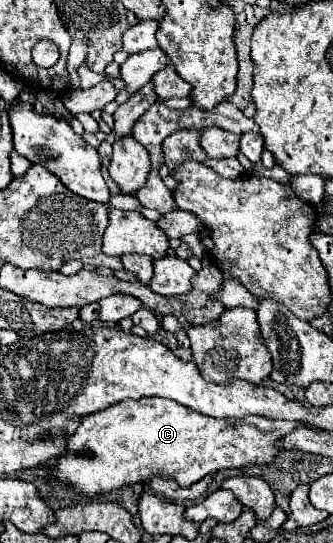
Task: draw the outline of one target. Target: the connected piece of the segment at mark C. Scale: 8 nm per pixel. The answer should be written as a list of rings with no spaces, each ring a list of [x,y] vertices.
[[[166,398],[120,400],[106,410],[84,416],[80,428],[68,438],[68,452],[52,466],[52,476],[74,486],[86,496],[146,482],[156,472],[190,486],[208,474],[248,464],[272,464],[282,452],[278,442],[296,430],[300,422],[248,416],[232,424],[226,418],[210,418]]]

